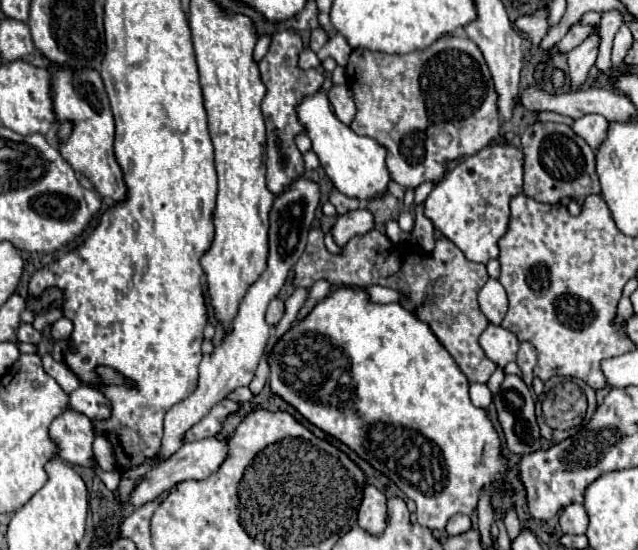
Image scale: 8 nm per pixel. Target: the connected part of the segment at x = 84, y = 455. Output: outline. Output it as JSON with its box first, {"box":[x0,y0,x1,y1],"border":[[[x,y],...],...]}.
{"box":[50,407,94,467],"border":[[[70,407],[64,409],[52,421],[50,437],[58,447],[58,455],[64,461],[82,467],[92,467],[94,431],[92,431],[92,421],[86,415]]]}

